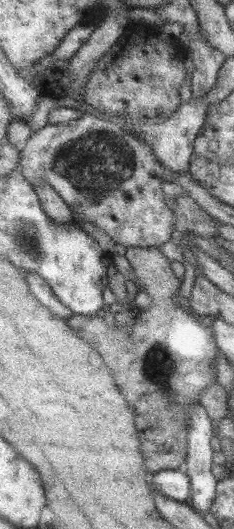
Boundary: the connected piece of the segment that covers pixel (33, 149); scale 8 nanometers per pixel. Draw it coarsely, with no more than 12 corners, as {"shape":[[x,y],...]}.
{"shape":[[119,122],[44,127],[20,149],[54,187],[129,247],[172,240],[169,170]]}

